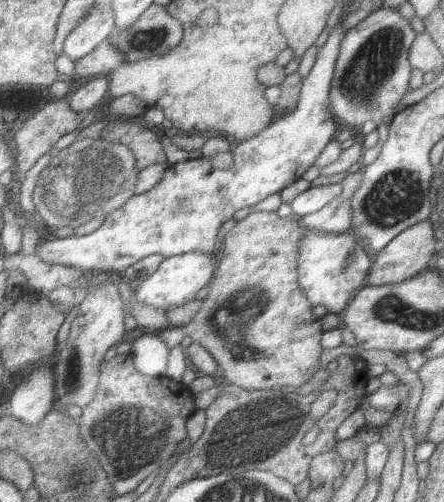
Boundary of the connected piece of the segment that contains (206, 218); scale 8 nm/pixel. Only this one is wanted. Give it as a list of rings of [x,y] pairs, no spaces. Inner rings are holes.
[[[338,21],[330,31],[328,39],[320,47],[318,63],[312,73],[304,79],[304,89],[300,105],[292,111],[284,111],[282,117],[272,123],[264,133],[252,137],[250,141],[232,147],[236,153],[234,169],[216,169],[212,161],[188,159],[170,165],[162,181],[154,185],[148,193],[132,197],[128,205],[106,217],[98,231],[82,237],[46,239],[36,255],[50,265],[68,265],[78,269],[102,269],[104,273],[124,273],[132,263],[152,255],[164,255],[172,259],[186,253],[220,253],[218,231],[222,225],[234,217],[240,209],[250,209],[270,195],[282,193],[294,181],[320,161],[320,151],[330,143],[336,125],[332,113],[328,111],[328,89],[332,89],[330,79],[334,61],[340,57],[340,45],[346,39],[344,23]]]

